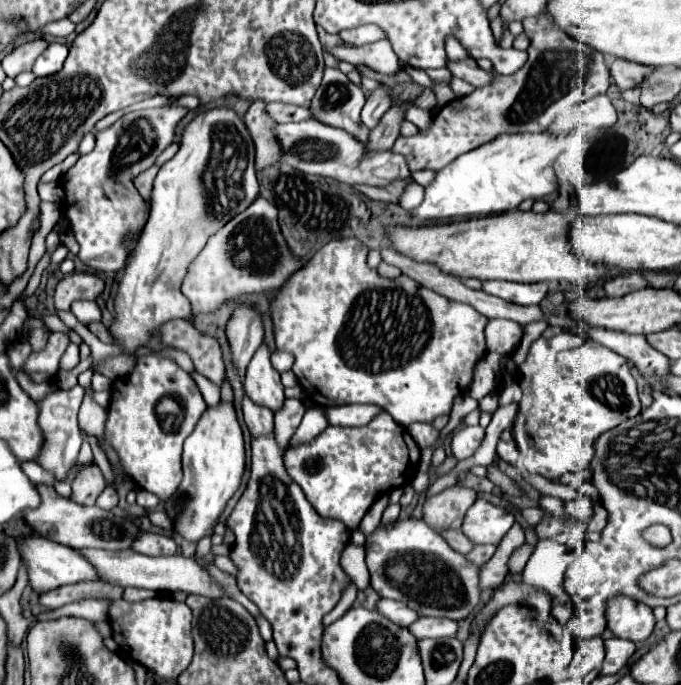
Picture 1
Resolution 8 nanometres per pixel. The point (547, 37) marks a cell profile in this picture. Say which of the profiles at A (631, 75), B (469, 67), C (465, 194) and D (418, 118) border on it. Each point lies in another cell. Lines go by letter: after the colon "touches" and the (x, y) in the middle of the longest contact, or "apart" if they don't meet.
A: touches (609, 69)
B: touches (486, 84)
C: touches (488, 143)
D: touches (430, 123)

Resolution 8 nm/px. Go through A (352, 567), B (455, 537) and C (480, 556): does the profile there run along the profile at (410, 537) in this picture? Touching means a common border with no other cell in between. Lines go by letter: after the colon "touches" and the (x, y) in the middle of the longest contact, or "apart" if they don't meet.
A: touches (366, 564)
B: touches (450, 546)
C: touches (472, 562)

